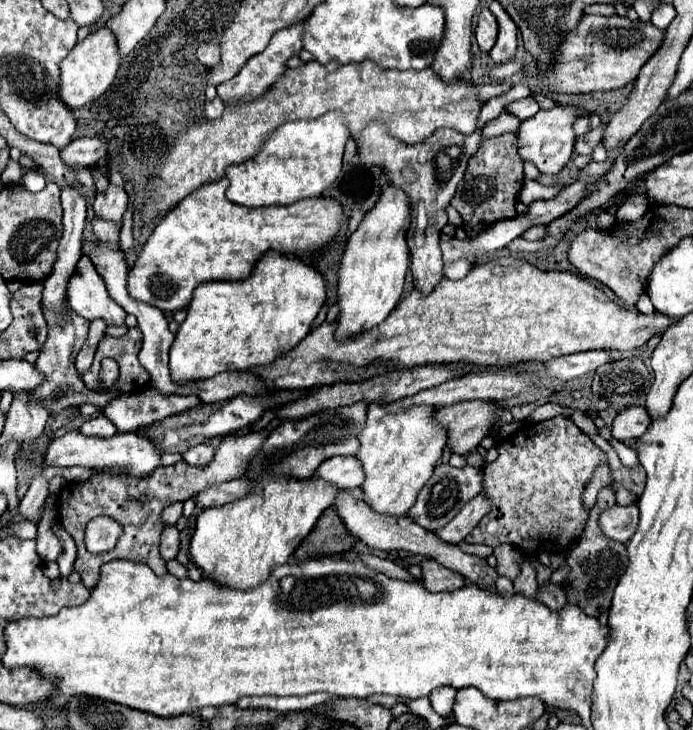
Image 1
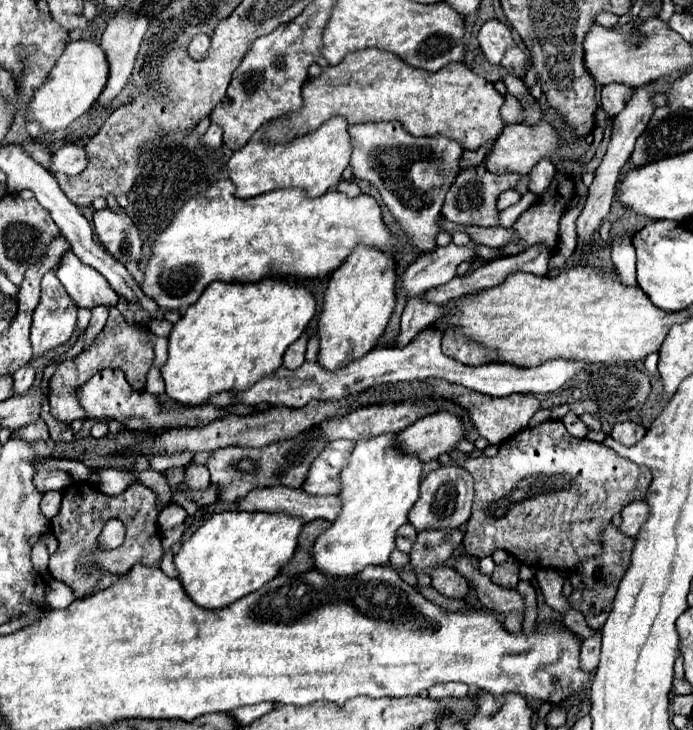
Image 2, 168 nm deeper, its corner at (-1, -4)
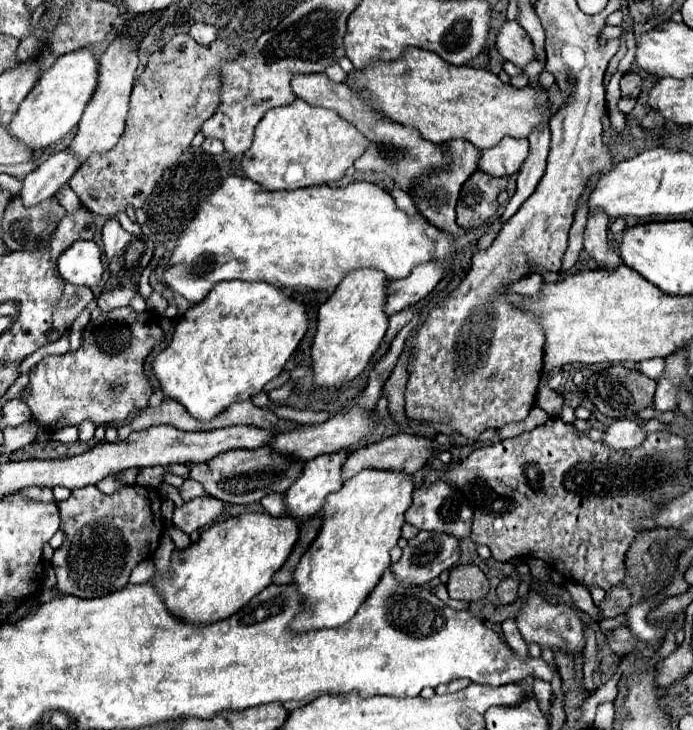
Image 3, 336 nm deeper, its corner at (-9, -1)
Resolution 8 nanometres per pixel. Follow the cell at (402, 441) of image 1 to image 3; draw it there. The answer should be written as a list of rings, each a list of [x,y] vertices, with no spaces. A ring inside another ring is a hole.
[[[364,469],[352,479],[348,479],[340,491],[326,497],[322,505],[322,527],[314,543],[302,555],[296,571],[294,571],[294,587],[302,599],[302,611],[296,619],[292,619],[292,631],[310,631],[320,627],[340,627],[354,613],[356,605],[362,605],[370,591],[378,585],[382,573],[390,567],[390,549],[400,539],[400,527],[404,525],[404,513],[412,505],[414,483],[410,475],[396,471],[376,471]]]

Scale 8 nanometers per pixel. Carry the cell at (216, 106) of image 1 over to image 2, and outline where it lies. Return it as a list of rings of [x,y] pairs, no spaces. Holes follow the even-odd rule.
[[[210,124],[210,128],[204,134],[204,144],[210,146],[210,148],[222,146],[222,128],[218,124]]]

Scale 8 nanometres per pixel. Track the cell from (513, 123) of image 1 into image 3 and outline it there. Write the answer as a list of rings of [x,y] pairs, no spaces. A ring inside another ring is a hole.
[[[454,139],[448,143],[448,153],[452,157],[452,161],[444,167],[438,167],[438,169],[432,169],[428,171],[426,175],[420,175],[414,183],[412,183],[412,199],[414,199],[414,205],[416,209],[432,223],[436,225],[438,229],[444,229],[446,233],[458,237],[464,233],[464,229],[458,227],[456,223],[456,204],[460,195],[460,187],[462,183],[476,171],[476,163],[478,163],[478,157],[480,157],[480,151],[476,147],[472,147],[468,141],[464,139]]]

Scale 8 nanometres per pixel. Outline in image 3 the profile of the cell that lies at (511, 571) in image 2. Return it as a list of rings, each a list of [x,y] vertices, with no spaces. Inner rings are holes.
[[[504,579],[500,585],[498,585],[498,589],[496,589],[496,593],[498,593],[498,601],[500,601],[500,605],[510,605],[510,603],[514,603],[516,599],[518,599],[518,579]]]

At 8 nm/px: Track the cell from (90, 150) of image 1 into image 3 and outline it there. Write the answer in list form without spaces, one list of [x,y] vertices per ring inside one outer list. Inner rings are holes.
[[[58,151],[54,155],[50,155],[44,163],[40,163],[40,167],[36,171],[32,171],[22,183],[22,191],[20,191],[20,199],[24,201],[24,205],[32,207],[38,205],[50,197],[54,197],[60,189],[60,185],[66,185],[70,181],[70,177],[78,171],[80,163],[76,159],[74,153],[70,151]]]

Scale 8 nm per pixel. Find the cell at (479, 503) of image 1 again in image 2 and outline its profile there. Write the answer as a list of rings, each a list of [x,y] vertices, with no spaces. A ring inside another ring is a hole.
[[[460,528],[418,532],[418,538],[410,552],[412,568],[422,572],[426,568],[444,564],[444,560],[448,560],[454,554],[454,550],[462,544],[462,536],[464,534]]]

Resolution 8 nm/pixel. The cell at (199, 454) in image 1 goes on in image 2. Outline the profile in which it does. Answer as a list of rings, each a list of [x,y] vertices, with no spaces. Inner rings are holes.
[[[190,464],[186,468],[186,484],[192,490],[204,490],[210,484],[210,476],[208,476],[208,468],[204,464]]]

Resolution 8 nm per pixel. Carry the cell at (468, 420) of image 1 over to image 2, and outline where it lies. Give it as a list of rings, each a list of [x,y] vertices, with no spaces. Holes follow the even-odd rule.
[[[436,412],[416,420],[412,426],[398,434],[402,452],[418,456],[422,462],[436,460],[464,440],[466,428],[460,418],[450,412]]]

